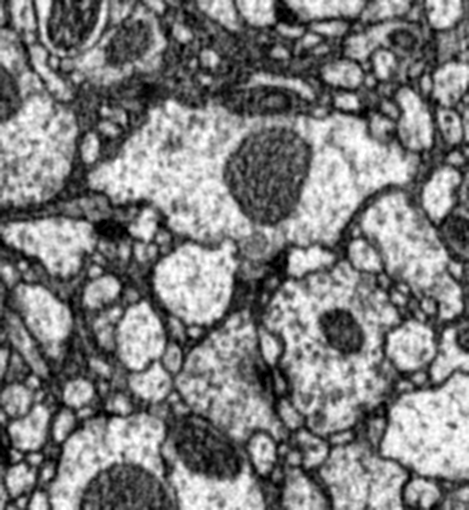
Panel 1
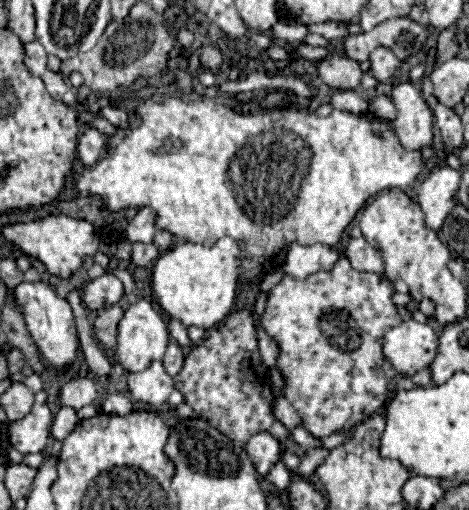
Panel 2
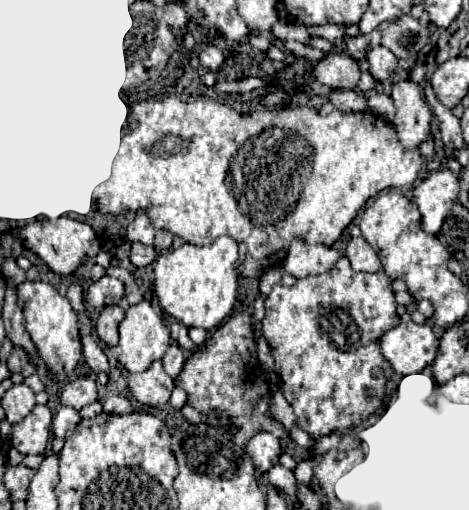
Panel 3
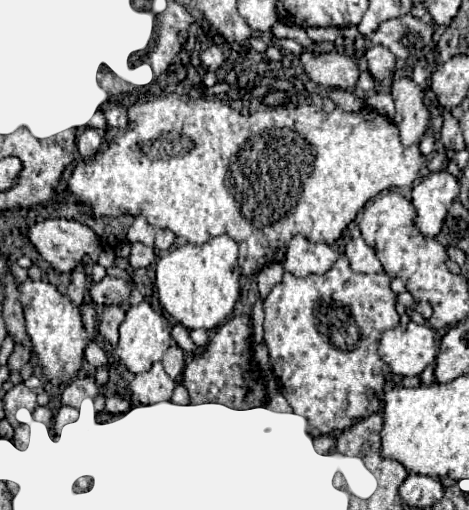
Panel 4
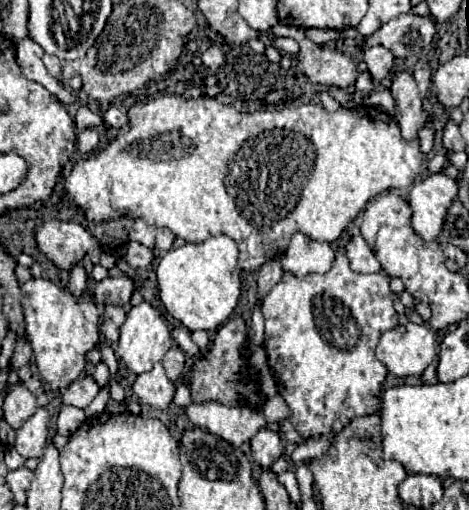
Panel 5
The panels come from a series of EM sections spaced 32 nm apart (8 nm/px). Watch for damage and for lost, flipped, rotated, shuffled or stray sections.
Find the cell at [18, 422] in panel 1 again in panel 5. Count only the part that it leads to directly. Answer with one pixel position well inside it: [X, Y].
[31, 439]

